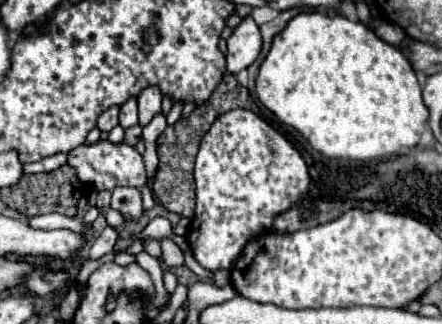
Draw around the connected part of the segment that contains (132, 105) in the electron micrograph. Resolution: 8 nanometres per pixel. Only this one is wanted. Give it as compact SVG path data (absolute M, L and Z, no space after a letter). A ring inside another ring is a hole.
M129 99L121 111L119 111L119 125L123 129L129 129L133 125L137 125L137 99Z

